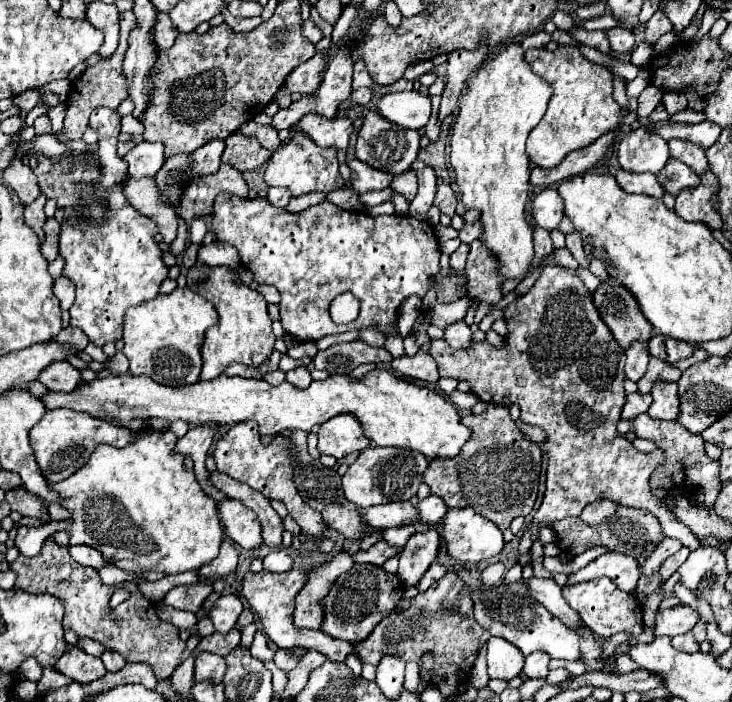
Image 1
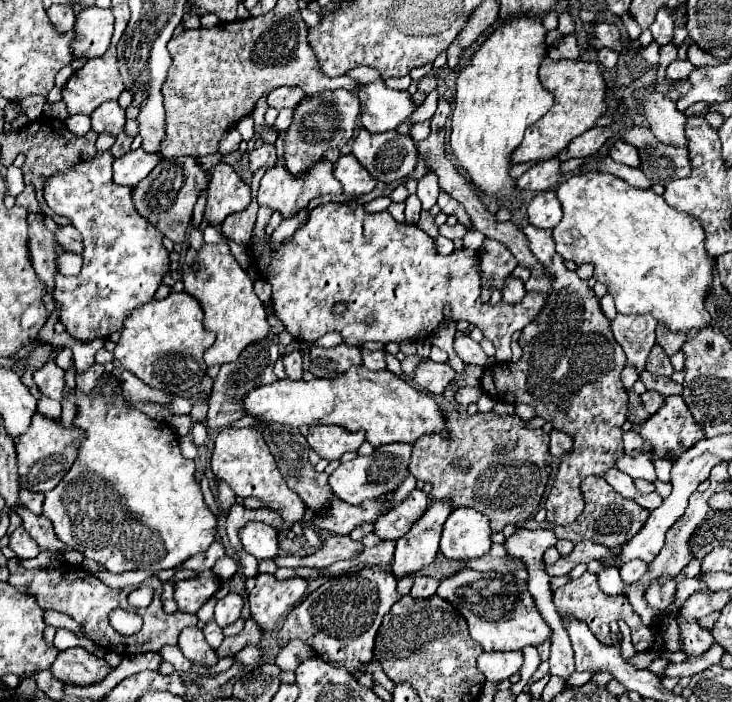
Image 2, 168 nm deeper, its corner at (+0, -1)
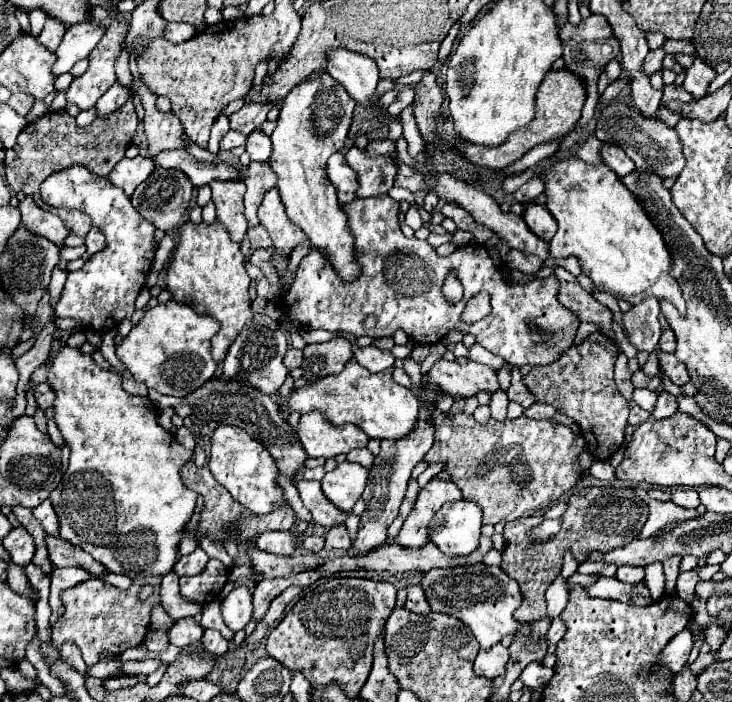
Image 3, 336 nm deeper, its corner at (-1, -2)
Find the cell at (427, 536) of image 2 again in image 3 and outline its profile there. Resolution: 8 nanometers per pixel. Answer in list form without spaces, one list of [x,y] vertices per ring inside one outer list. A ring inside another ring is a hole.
[[[431,478],[427,486],[419,490],[417,502],[407,516],[397,542],[405,548],[419,548],[429,540],[429,522],[433,514],[447,502],[461,500],[461,490],[453,482]]]

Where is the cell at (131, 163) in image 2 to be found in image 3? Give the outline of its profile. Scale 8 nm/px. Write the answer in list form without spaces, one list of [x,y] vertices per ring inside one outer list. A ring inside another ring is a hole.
[[[137,156],[137,158],[123,158],[121,162],[115,164],[115,168],[111,170],[111,174],[107,176],[107,180],[119,188],[123,188],[123,192],[127,196],[133,194],[133,190],[149,178],[149,174],[153,172],[155,164],[145,158],[145,156]]]

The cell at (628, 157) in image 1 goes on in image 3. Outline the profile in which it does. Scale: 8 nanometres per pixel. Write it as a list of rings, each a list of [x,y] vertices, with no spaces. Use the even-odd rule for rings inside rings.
[[[603,144],[599,154],[601,154],[603,162],[605,162],[619,178],[623,178],[623,174],[633,172],[633,168],[635,168],[633,160],[623,152],[621,146],[615,146],[615,144]]]

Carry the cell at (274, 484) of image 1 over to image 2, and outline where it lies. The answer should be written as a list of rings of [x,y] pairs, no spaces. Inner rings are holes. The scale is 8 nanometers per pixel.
[[[226,427],[226,429],[222,429],[214,441],[214,453],[212,453],[210,465],[212,465],[212,473],[218,479],[226,481],[236,495],[262,499],[266,503],[266,507],[278,511],[288,525],[304,523],[306,505],[294,491],[288,489],[284,477],[280,475],[280,471],[276,467],[272,453],[268,451],[268,445],[266,445],[262,433],[256,431],[256,427],[242,427],[242,429]]]

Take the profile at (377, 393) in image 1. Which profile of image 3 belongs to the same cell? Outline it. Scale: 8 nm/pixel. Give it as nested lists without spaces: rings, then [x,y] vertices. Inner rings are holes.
[[[349,360],[347,366],[335,376],[331,374],[325,376],[323,380],[293,390],[287,404],[291,412],[299,412],[299,414],[319,410],[329,418],[333,426],[343,426],[351,422],[359,426],[369,438],[379,438],[379,440],[407,436],[415,428],[417,412],[419,412],[417,396],[409,388],[397,384],[391,378],[391,370],[373,374],[355,360]]]

